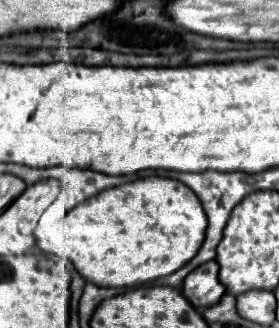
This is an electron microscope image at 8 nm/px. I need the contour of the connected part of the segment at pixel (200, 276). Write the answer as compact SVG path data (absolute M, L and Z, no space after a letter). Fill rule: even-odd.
M214 260L198 266L184 280L184 296L196 306L196 310L206 310L220 302L226 288L218 280L218 264Z

